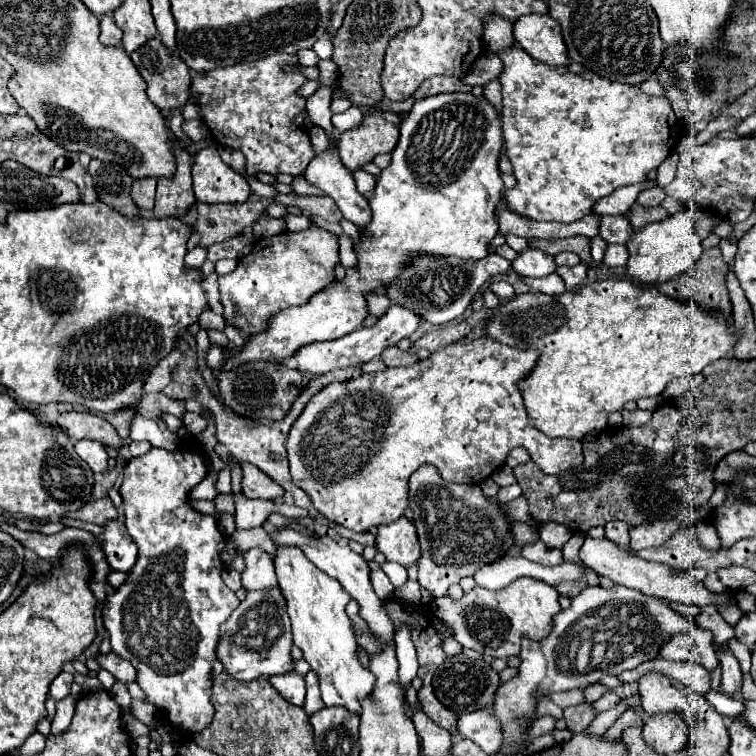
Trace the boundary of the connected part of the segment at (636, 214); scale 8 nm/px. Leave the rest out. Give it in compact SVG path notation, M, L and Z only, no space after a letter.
M638 204L632 206L632 214L630 214L630 222L636 230L640 230L642 226L646 226L648 222L660 222L668 218L668 212L662 206L654 206L654 208L642 208Z

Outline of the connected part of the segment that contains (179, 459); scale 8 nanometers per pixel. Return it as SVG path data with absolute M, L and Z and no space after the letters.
M192 436L184 438L176 452L152 448L146 454L128 460L120 494L124 498L124 524L138 546L138 560L124 584L106 596L102 610L112 652L136 666L136 682L142 688L146 702L156 706L158 712L164 714L162 720L172 730L182 730L184 736L192 736L212 722L212 664L216 660L220 624L226 622L240 604L236 594L220 578L220 552L226 538L216 518L200 514L188 504L188 492L200 484L206 474L208 464Z

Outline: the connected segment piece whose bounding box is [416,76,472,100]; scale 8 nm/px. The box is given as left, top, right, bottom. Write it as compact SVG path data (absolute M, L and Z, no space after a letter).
M432 76L428 78L424 84L420 84L420 88L416 90L416 100L424 98L424 96L434 96L434 94L442 94L442 92L463 92L472 91L471 86L462 84L462 78L446 78L446 76Z

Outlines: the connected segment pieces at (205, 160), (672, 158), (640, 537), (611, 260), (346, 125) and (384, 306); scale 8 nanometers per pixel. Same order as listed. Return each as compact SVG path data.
M206 146L194 156L192 180L198 202L242 204L252 196L246 178L222 162L216 146Z
M672 152L664 160L664 164L658 168L658 178L656 178L658 186L666 186L666 184L670 184L676 178L676 166L678 166L678 162L680 162L680 154L678 152Z
M678 520L670 522L654 522L654 524L642 524L636 528L630 528L630 548L632 550L642 550L642 548L654 548L666 542L672 534L680 530Z
M608 244L602 262L606 266L616 268L616 266L626 266L628 258L630 258L630 254L628 254L628 248L626 246L622 246L622 244Z
M352 106L352 108L348 108L346 112L342 112L342 114L334 114L332 116L332 124L340 130L340 132L346 132L346 130L352 130L352 128L358 128L360 124L362 124L362 112L356 108L356 106Z
M368 294L368 296L366 296L366 300L368 302L368 310L370 315L377 318L385 315L391 305L390 300L383 294Z

